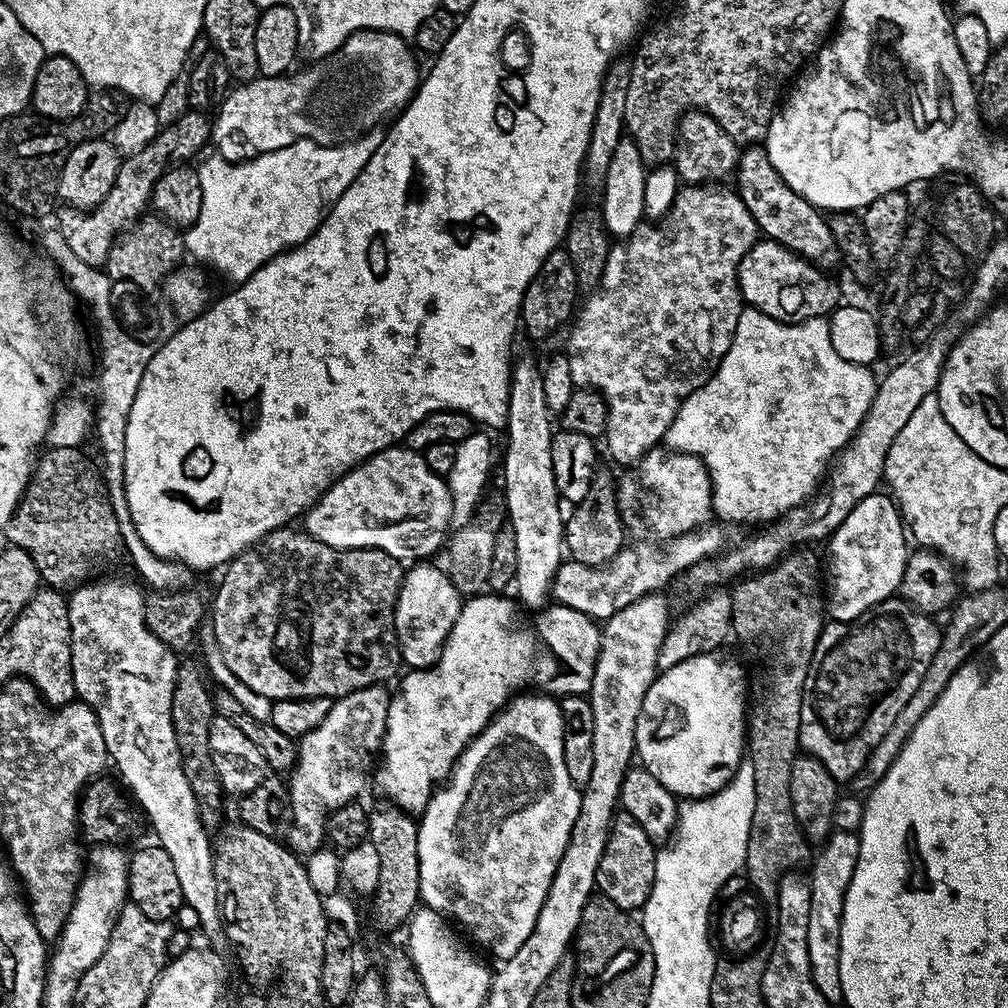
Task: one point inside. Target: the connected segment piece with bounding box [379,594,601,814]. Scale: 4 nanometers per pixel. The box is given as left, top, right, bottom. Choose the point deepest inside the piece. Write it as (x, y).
(486, 658)

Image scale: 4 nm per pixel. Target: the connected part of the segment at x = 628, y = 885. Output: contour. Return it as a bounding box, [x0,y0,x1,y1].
[596,810,657,914]

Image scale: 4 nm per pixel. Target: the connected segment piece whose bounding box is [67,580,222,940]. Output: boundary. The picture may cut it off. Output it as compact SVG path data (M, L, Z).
M100 580L97 584L88 582L67 597L74 686L77 697L92 707L98 718L98 726L102 726L108 758L113 765L116 763L121 776L119 779L126 788L128 783L127 791L138 808L140 803L141 810L148 815L160 839L157 840L159 847L164 848L174 861L174 871L178 873L178 883L182 885L184 903L198 913L199 931L205 932L212 940L221 939L218 886L214 882L212 865L214 844L209 829L204 828L198 818L198 806L194 802L194 794L190 794L190 782L186 782L186 774L182 774L172 725L172 695L178 656L165 644L158 642L154 634L150 634L144 613L145 593L140 592L141 585L136 584L128 580Z

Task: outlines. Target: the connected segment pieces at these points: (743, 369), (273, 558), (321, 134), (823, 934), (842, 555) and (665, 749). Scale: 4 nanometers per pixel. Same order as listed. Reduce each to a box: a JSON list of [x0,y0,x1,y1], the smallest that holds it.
[[663,307,878,520],[210,526,405,702],[210,30,422,164],[808,831,860,1002],[826,490,910,621],[635,652,750,798]]

